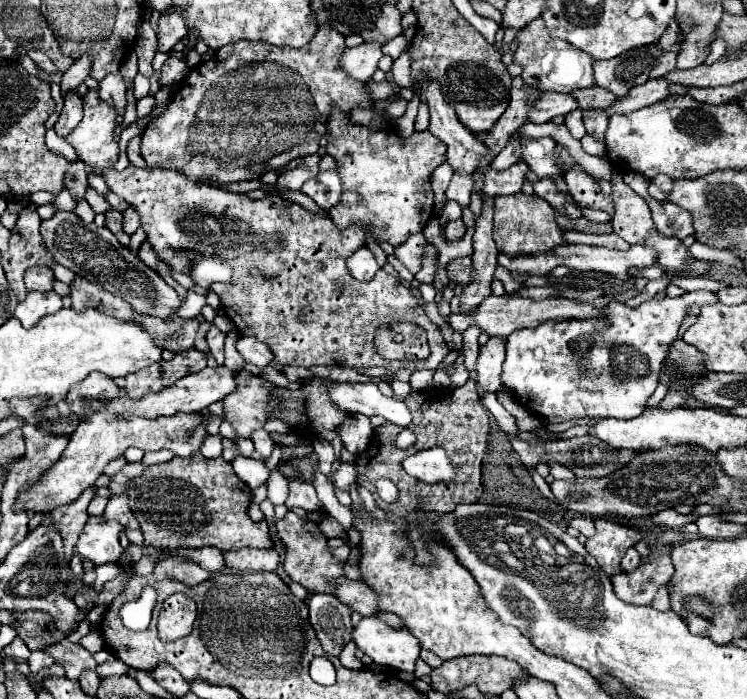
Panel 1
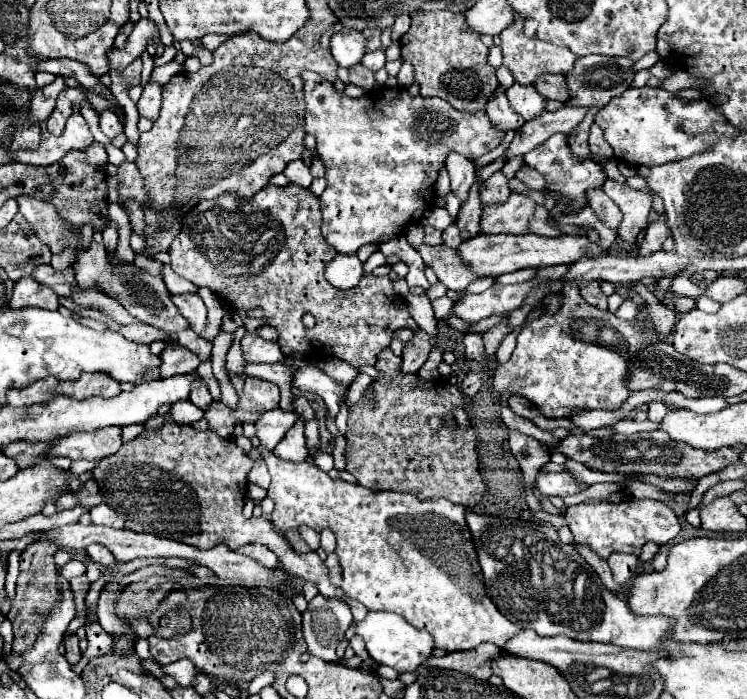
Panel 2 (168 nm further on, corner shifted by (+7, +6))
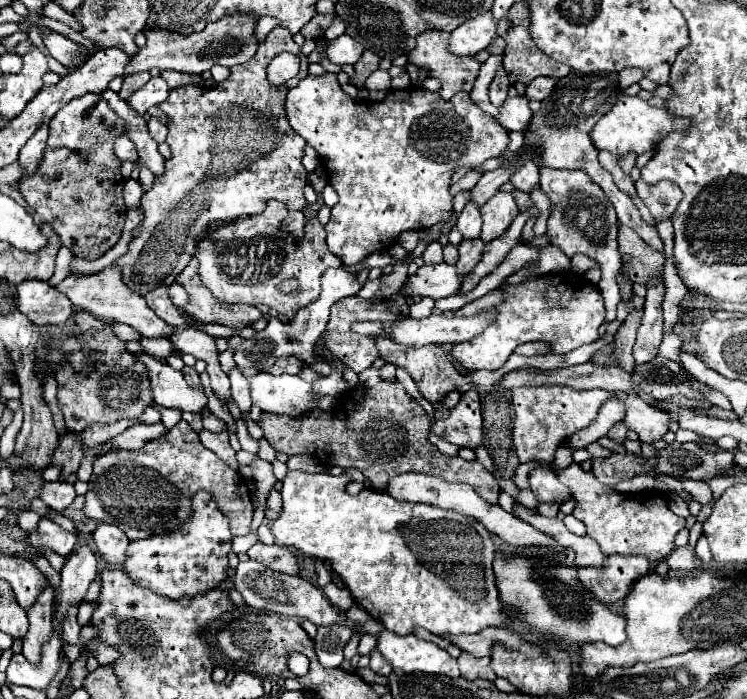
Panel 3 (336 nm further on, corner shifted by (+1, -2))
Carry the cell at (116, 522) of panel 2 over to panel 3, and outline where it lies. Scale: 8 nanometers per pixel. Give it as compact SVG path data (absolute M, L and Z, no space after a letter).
M98 524L94 530L94 544L98 548L98 554L110 564L110 566L122 566L124 564L124 550L128 546L128 538L124 532L112 524Z

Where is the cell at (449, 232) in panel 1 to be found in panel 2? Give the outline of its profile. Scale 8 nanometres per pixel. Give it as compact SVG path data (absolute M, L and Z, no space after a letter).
M450 224L450 226L442 232L442 238L444 238L444 244L450 246L450 248L458 248L458 246L464 242L456 224Z

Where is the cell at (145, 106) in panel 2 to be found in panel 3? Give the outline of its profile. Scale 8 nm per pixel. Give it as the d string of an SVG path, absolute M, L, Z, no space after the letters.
M150 118L150 122L148 122L148 132L150 132L150 136L160 144L160 142L166 140L168 128L166 128L164 124L160 124L156 118Z

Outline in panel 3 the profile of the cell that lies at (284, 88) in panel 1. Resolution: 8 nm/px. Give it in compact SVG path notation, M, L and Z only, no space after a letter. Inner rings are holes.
M276 26L266 40L260 44L256 56L244 64L230 68L230 78L212 86L212 88L176 88L170 90L170 96L160 104L160 110L172 118L168 128L168 146L172 150L172 158L166 160L166 172L154 180L154 186L148 194L142 196L142 208L146 218L138 226L138 234L128 244L128 252L116 260L120 266L124 284L138 296L146 296L150 290L158 286L170 286L176 276L186 268L186 264L194 256L196 240L206 224L214 220L234 220L238 216L254 216L265 209L268 198L276 198L288 206L288 218L282 222L282 230L292 234L296 244L304 236L304 214L302 208L308 204L304 198L306 170L302 166L304 146L306 142L288 126L284 100L286 88L294 88L302 78L308 75L309 62L300 53L301 48L292 40L292 34L286 28ZM280 52L292 52L301 60L300 74L290 80L286 86L272 86L266 82L266 68Z

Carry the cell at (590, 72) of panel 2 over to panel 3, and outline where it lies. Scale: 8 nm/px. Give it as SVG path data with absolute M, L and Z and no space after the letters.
M570 72L562 80L556 82L554 92L548 96L548 100L542 100L542 106L538 112L534 112L534 120L530 120L530 128L524 132L524 144L534 144L534 140L542 140L542 156L538 156L540 164L546 164L548 168L558 170L586 170L588 176L604 190L604 194L610 198L610 202L616 208L620 224L632 228L650 248L662 252L664 242L658 236L656 226L642 220L638 208L634 206L632 198L620 192L612 180L612 174L606 172L598 164L598 150L594 148L590 140L590 132L594 124L616 104L618 96L622 96L622 88L618 86L618 74L616 72L600 72L600 74L580 74Z

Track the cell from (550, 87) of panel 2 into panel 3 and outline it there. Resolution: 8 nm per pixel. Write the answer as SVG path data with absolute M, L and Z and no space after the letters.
M538 78L534 80L528 88L526 88L526 98L534 98L534 100L544 100L554 88L554 80L550 78Z

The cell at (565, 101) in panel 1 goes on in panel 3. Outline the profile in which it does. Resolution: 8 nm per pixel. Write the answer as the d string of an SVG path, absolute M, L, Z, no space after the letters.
M516 96L516 98L506 98L506 104L502 104L494 122L510 132L514 130L524 132L528 128L530 118L532 118L532 110L528 106L528 98Z

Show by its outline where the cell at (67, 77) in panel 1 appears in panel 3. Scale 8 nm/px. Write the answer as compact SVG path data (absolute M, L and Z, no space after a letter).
M44 124L44 126L38 128L38 132L20 150L18 162L22 164L22 170L24 170L22 176L32 176L38 170L38 162L42 158L44 148L46 148L46 138L48 138L48 126Z

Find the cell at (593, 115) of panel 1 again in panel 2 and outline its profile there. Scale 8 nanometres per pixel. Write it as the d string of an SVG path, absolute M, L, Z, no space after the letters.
M592 124L590 128L590 136L588 136L588 146L590 146L590 152L598 154L598 156L606 156L606 158L612 158L612 148L610 144L604 140L604 134L600 132L598 124Z

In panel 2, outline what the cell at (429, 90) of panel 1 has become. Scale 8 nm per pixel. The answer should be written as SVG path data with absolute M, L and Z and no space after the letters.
M450 150L446 156L446 170L452 180L452 192L458 196L460 202L464 202L468 198L468 190L476 178L476 168L474 168L472 160L458 154L456 150Z

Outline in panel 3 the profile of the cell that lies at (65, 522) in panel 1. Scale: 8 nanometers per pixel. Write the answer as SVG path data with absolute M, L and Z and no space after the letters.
M46 586L44 592L40 594L38 602L28 610L30 628L28 628L28 634L24 638L22 654L32 664L38 664L38 660L42 656L42 644L46 644L46 640L50 640L50 632L52 632L52 600L54 600L54 590L52 590L52 586Z

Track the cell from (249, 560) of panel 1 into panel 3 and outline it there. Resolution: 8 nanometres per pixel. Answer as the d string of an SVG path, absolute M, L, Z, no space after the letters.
M258 542L248 550L248 554L250 554L252 560L262 562L272 570L278 570L278 572L284 572L284 574L288 572L292 576L298 574L298 556L294 552L290 552L288 548L282 548L278 544L266 546L266 544Z

